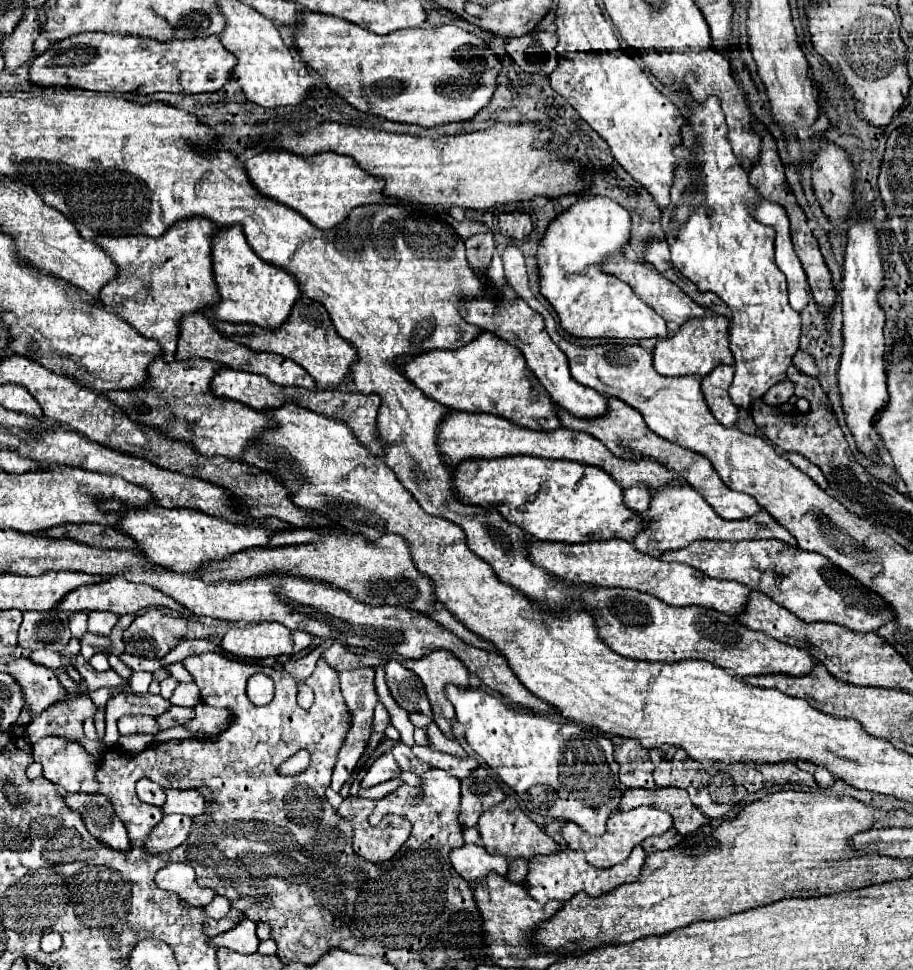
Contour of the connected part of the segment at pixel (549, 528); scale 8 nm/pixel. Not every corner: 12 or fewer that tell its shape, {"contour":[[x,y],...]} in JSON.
{"contour":[[465,460],[455,494],[537,540],[633,540],[645,518],[601,468]]}

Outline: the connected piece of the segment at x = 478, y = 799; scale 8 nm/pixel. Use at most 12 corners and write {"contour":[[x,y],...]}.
{"contour":[[487,768],[463,780],[463,826],[477,826],[479,816],[505,800]]}

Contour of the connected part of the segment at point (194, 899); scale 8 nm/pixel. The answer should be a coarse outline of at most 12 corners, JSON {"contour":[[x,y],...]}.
{"contour":[[171,863],[155,876],[159,888],[185,904],[207,906],[217,892],[197,888],[195,870]]}

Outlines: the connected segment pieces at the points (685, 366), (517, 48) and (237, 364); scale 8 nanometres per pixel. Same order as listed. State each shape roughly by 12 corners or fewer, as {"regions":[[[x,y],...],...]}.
{"regions":[[[689,320],[659,340],[663,376],[707,376],[733,364],[729,320]],[[533,30],[505,38],[515,64],[531,74],[557,68],[557,36]],[[203,312],[181,320],[177,360],[207,358],[281,386],[315,380],[281,354],[223,336]]]}

